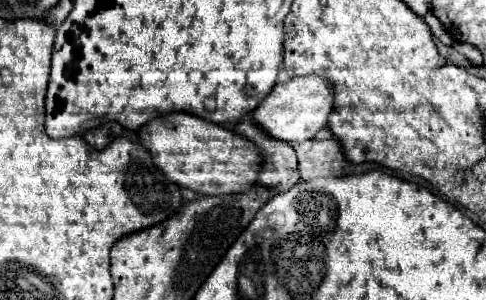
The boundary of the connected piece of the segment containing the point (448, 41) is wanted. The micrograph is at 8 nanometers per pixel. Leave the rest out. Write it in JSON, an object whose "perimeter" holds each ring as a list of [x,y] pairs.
{"perimeter":[[[428,13],[426,17],[424,17],[424,21],[430,25],[430,29],[432,29],[432,35],[438,39],[438,41],[442,41],[444,45],[452,45],[454,43],[454,39],[446,33],[446,29],[444,29],[444,25],[432,15],[432,13]]]}

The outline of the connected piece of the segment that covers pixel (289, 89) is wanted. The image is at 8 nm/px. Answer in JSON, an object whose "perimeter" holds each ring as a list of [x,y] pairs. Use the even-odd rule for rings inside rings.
{"perimeter":[[[318,75],[292,77],[286,83],[278,83],[268,97],[256,107],[254,121],[270,135],[280,141],[306,141],[312,139],[326,123],[334,109],[334,85]]]}

